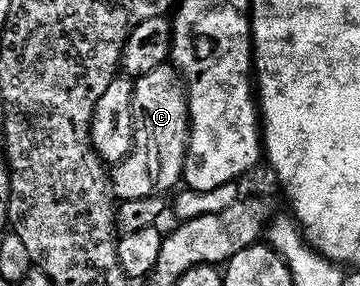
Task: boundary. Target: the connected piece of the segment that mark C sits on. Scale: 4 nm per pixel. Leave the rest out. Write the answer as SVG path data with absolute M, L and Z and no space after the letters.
M163 64L152 68L152 72L144 72L143 74L137 75L133 79L134 91L132 92L132 120L134 121L134 139L132 140L132 149L128 152L128 156L124 156L124 160L117 163L113 167L112 173L110 174L110 184L112 187L112 193L115 199L121 200L123 198L153 198L155 196L165 195L165 190L170 190L174 185L179 185L182 177L182 165L184 164L184 156L188 149L188 143L190 140L190 124L188 112L188 104L186 103L186 91L184 89L184 83L177 70L174 69L173 65Z

